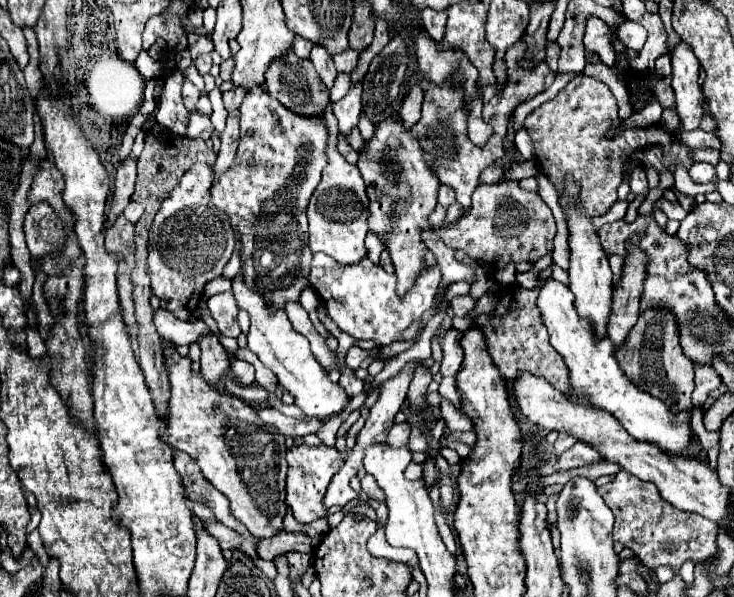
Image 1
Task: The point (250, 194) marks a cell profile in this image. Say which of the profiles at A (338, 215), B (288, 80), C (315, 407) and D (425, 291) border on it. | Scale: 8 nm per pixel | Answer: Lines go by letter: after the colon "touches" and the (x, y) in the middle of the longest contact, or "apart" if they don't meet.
A: touches (316, 187)
B: touches (286, 106)
C: touches (247, 285)
D: touches (309, 269)

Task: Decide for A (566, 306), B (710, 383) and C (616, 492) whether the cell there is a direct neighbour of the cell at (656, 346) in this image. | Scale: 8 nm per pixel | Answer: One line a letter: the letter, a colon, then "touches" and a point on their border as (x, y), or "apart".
A: touches (645, 391)
B: touches (694, 387)
C: apart

